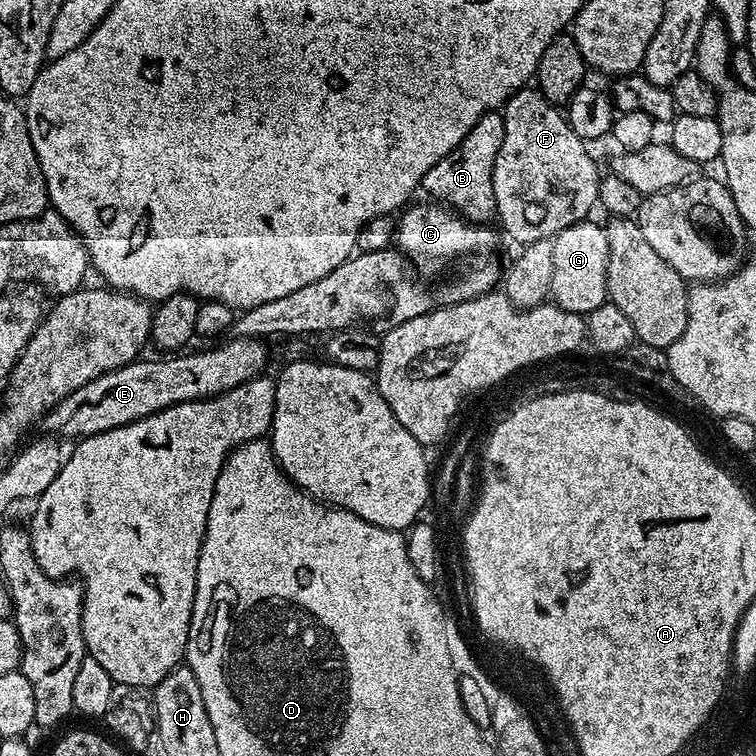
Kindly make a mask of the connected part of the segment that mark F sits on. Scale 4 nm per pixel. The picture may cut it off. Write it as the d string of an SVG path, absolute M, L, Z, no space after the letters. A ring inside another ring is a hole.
M525 86L523 88L518 89L514 95L512 95L506 103L504 103L504 107L502 109L502 115L504 117L504 125L506 126L506 138L502 138L502 150L498 150L498 158L494 158L494 202L496 203L496 220L498 221L499 227L502 229L504 227L504 232L509 236L510 239L516 243L516 246L523 246L525 244L529 244L530 242L538 242L539 240L552 240L560 231L566 230L567 227L574 226L576 223L582 223L587 221L589 217L593 214L592 207L595 209L598 204L598 186L600 185L600 177L602 175L601 169L596 169L596 160L594 157L588 153L589 145L582 138L578 138L578 134L574 134L574 130L570 130L570 126L568 125L568 117L565 115L563 111L557 105L551 104L548 99L541 94L539 87L536 86Z

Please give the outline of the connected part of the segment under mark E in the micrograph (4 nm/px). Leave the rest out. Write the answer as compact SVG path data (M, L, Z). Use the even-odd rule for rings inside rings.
M241 336L228 338L220 343L224 342L225 344L220 344L217 348L204 348L201 352L189 351L187 354L172 354L167 358L160 358L164 360L137 358L118 370L110 370L106 374L86 382L86 386L78 386L78 390L74 390L74 394L62 398L62 402L54 405L44 416L43 431L56 438L65 438L64 436L83 438L102 434L106 430L126 426L134 420L141 420L150 414L166 410L170 406L178 406L182 402L209 400L212 396L220 396L223 392L229 392L256 379L265 371L264 367L268 364L268 354L270 358L270 348L264 345L267 343L263 339L255 336Z

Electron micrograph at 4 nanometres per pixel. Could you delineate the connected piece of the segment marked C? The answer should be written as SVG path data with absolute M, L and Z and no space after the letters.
M439 202L427 203L413 203L399 213L394 244L405 256L421 262L420 260L452 260L455 256L475 258L495 253L492 252L496 248L495 227L469 224L449 207Z

